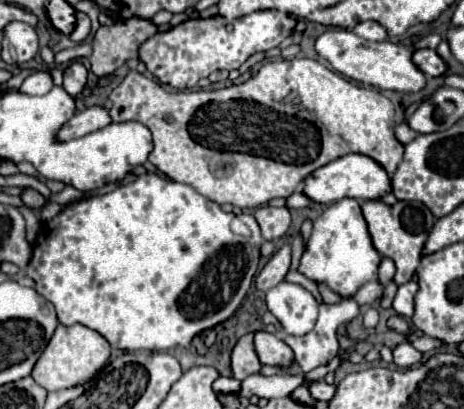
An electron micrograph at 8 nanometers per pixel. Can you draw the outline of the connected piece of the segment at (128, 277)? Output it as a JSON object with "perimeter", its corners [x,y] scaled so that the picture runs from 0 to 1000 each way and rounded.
{"perimeter":[[[315,423],[302,428],[289,447],[263,452],[246,462],[241,472],[228,477],[207,477],[194,487],[172,487],[151,501],[142,501],[116,535],[91,550],[91,570],[82,570],[78,594],[73,594],[73,623],[56,653],[56,672],[78,687],[78,711],[99,726],[108,741],[116,741],[125,785],[134,795],[159,795],[177,790],[203,809],[211,809],[220,824],[233,829],[233,839],[250,853],[272,853],[272,858],[362,858],[371,848],[397,848],[405,844],[418,819],[427,819],[440,804],[453,804],[491,775],[504,770],[513,746],[522,741],[530,711],[543,697],[543,682],[556,658],[556,628],[560,628],[560,599],[569,592],[560,575],[560,555],[552,535],[534,521],[504,523],[487,521],[474,511],[470,496],[435,482],[422,462],[397,447],[362,443],[341,433],[336,423]]]}

